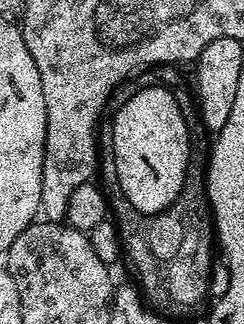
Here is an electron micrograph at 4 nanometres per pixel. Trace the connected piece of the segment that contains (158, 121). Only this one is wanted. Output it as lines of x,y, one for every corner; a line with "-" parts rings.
156,84
136,90
122,99
115,118
110,119
113,128
113,152
119,181
119,193
137,212
160,214
168,210
183,191
187,179
187,162
191,158
191,133
186,128
175,92
166,85

